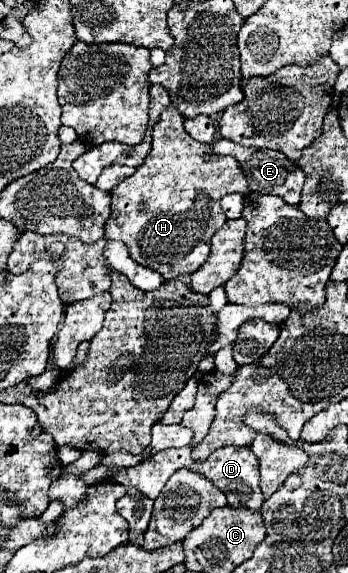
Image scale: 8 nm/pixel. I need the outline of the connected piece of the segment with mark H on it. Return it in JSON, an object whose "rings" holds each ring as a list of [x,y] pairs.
{"rings":[[[171,105],[161,113],[161,121],[153,127],[153,149],[143,165],[139,165],[135,173],[125,179],[125,183],[111,189],[111,217],[105,225],[105,237],[123,241],[129,247],[131,259],[159,271],[165,281],[177,279],[185,273],[195,273],[207,261],[211,253],[209,241],[227,221],[219,205],[221,197],[227,193],[247,193],[247,181],[239,163],[227,155],[213,155],[207,159],[209,147],[209,143],[189,137],[183,127],[183,117],[179,117],[179,111]]]}

